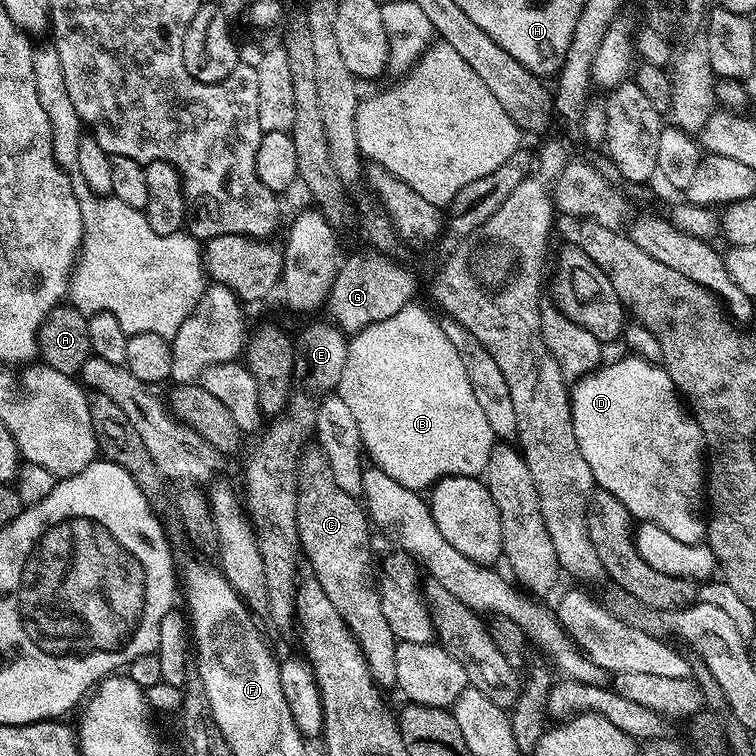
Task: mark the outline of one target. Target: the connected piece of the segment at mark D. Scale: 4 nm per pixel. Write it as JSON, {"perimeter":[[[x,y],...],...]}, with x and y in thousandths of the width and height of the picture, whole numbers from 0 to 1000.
{"perimeter":[[[837,468],[828,471],[827,476],[800,480],[761,504],[754,522],[765,595],[780,615],[787,644],[812,653],[828,669],[832,683],[876,696],[897,717],[927,718],[934,709],[934,594],[929,569],[902,533],[878,485]]]}

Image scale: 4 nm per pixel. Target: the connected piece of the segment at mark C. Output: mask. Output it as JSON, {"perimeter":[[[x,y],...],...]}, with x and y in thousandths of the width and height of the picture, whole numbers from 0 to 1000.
{"perimeter":[[[414,595],[403,602],[394,615],[394,669],[392,671],[392,705],[397,713],[396,729],[407,739],[411,761],[431,780],[431,791],[442,796],[447,812],[458,823],[466,841],[471,845],[487,886],[499,906],[522,906],[524,893],[521,892],[521,865],[524,864],[525,845],[516,833],[516,823],[511,823],[511,812],[505,812],[503,800],[503,784],[495,771],[495,757],[492,762],[492,704],[485,676],[479,671],[472,657],[458,653],[447,638],[442,638],[442,622],[437,622],[434,608],[429,599]]]}

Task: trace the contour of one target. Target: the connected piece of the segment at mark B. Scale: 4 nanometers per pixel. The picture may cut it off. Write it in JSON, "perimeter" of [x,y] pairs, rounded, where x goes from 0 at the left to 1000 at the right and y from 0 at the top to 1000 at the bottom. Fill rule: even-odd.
{"perimeter":[[[554,399],[532,405],[532,410],[526,410],[526,415],[520,415],[517,421],[505,421],[505,426],[495,426],[489,431],[484,431],[460,450],[458,485],[452,489],[447,521],[452,526],[452,532],[458,532],[463,548],[468,548],[468,558],[474,558],[476,582],[485,604],[488,601],[496,618],[516,627],[516,632],[521,632],[521,638],[532,638],[532,643],[560,652],[562,648],[570,647],[571,642],[587,630],[639,631],[643,616],[648,611],[648,595],[651,589],[657,586],[659,579],[648,569],[648,558],[643,558],[643,552],[632,538],[632,530],[627,528],[627,516],[622,516],[622,500],[616,500],[616,484],[611,484],[611,474],[606,474],[606,463],[601,463],[595,447],[590,447],[590,442],[585,442],[581,422],[575,417],[571,419]]]}

